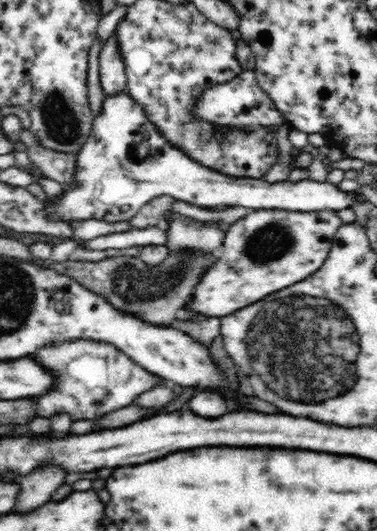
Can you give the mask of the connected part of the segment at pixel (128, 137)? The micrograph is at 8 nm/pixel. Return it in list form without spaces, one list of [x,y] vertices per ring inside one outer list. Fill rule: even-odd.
[[[126,92],[115,96],[106,96],[100,113],[93,117],[91,133],[87,143],[83,144],[76,153],[77,165],[73,174],[76,186],[65,185],[64,192],[58,197],[50,199],[45,205],[46,215],[53,221],[73,223],[73,221],[87,221],[97,219],[108,222],[129,221],[145,203],[160,195],[170,195],[175,201],[186,201],[202,208],[211,209],[218,205],[229,207],[248,207],[249,209],[285,209],[297,212],[314,212],[352,208],[360,202],[355,193],[340,190],[330,182],[319,182],[310,179],[298,182],[269,183],[264,178],[229,177],[215,172],[193,161],[184,151],[180,151],[159,133],[151,121],[147,119],[143,108]]]

